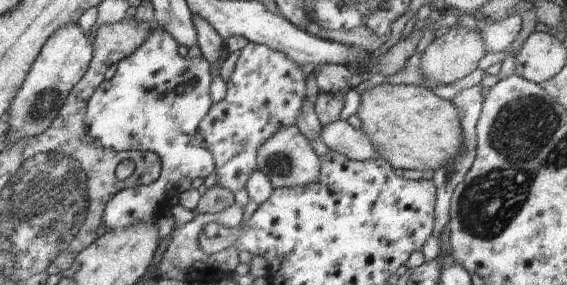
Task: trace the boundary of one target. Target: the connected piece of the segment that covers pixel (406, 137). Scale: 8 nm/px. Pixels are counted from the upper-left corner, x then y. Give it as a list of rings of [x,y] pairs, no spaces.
[[[382,82],[359,93],[360,106],[358,119],[362,122],[362,131],[369,137],[377,155],[383,157],[393,168],[402,169],[438,169],[450,158],[461,152],[461,127],[459,113],[450,100],[443,100],[428,88],[414,84],[389,84]]]

